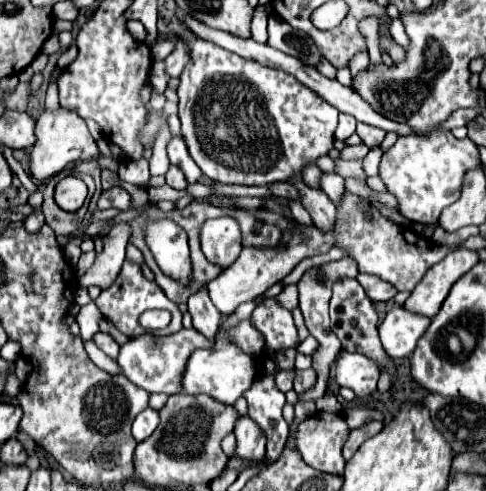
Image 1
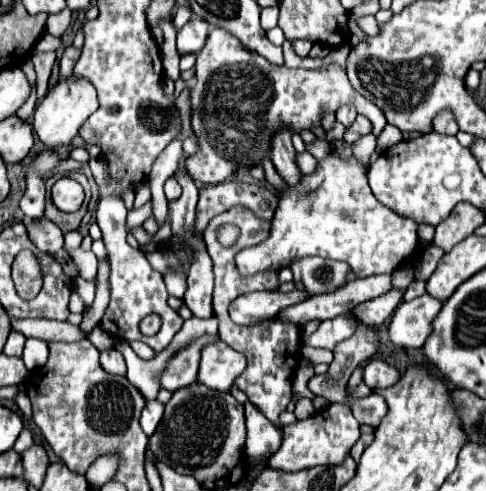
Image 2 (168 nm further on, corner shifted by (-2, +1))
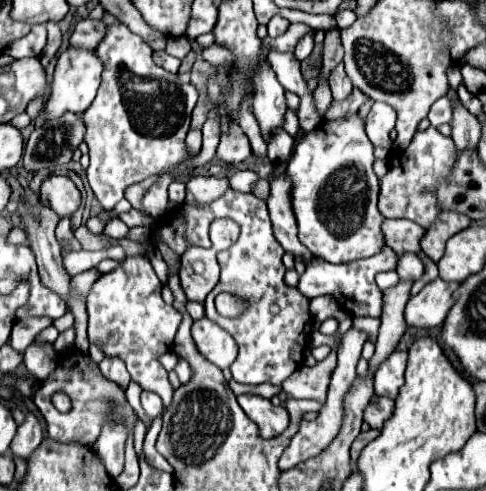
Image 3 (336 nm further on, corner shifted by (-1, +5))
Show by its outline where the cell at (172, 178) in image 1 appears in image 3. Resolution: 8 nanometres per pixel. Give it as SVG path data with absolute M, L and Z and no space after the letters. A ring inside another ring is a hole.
M174 180L174 182L168 186L168 194L170 194L170 202L182 204L184 198L186 198L186 184L184 184L182 180Z

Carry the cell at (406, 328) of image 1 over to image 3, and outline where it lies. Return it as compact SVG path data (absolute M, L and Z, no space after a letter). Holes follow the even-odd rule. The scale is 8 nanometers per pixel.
M442 278L428 282L416 296L406 304L406 324L412 328L434 328L442 326L448 310L454 304L454 290L460 284L450 284Z

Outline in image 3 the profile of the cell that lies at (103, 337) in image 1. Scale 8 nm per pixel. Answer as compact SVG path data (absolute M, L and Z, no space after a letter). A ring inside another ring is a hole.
M104 358L100 364L100 370L104 374L104 378L116 382L120 388L128 388L130 384L130 374L126 372L126 364L122 364L122 360L118 358Z

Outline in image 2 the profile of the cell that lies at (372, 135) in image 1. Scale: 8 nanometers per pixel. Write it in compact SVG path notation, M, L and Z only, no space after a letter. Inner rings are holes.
M357 116L357 120L347 128L345 140L347 140L347 142L357 142L361 136L371 134L371 130L373 130L371 122L369 122L365 116Z

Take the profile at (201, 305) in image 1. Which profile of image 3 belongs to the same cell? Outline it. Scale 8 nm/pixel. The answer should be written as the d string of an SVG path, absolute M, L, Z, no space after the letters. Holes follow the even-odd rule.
M188 248L182 254L182 266L180 266L180 284L188 296L188 300L204 302L204 298L210 294L210 290L218 282L218 262L216 252L212 248Z

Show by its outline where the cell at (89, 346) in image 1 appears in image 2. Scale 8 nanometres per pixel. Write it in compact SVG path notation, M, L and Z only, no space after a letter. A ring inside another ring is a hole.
M9 318L11 328L25 334L27 338L41 338L41 340L63 340L63 342L77 342L89 338L79 326L73 326L69 322L57 322L57 320L35 320L35 318Z

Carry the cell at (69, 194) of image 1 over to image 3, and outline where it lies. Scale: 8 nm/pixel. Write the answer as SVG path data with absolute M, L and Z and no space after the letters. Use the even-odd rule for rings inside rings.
M50 176L50 178L46 178L42 182L40 200L42 200L42 204L48 202L48 206L60 218L64 218L64 216L72 216L78 210L78 206L80 206L80 190L66 176ZM44 188L46 188L46 194L44 194Z

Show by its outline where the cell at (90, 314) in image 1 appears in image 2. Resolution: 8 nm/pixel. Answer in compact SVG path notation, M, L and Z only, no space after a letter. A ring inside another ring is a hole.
M83 278L75 280L75 292L83 298L85 302L85 312L91 308L93 298L95 298L95 282L85 282Z

